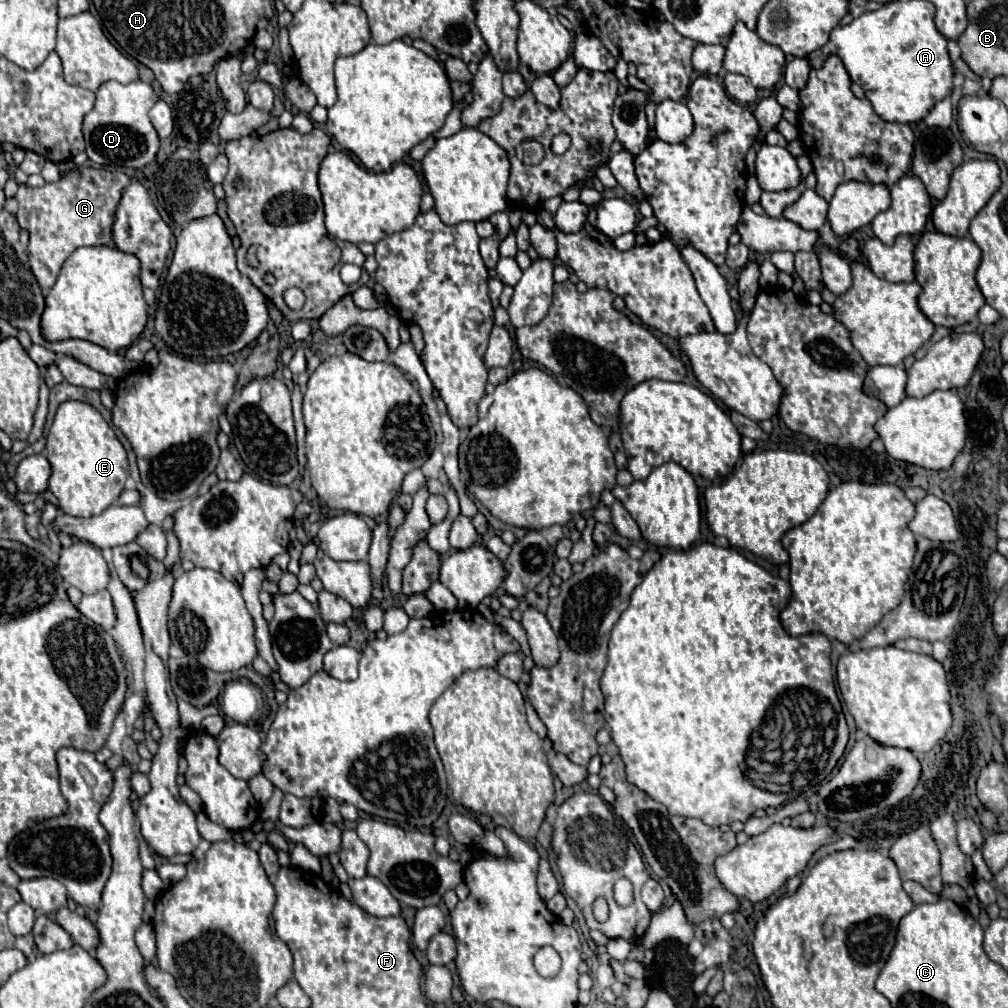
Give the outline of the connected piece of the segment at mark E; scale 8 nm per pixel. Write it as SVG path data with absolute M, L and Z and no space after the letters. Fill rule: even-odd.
M78 400L60 404L48 432L46 458L52 466L50 490L58 498L62 512L70 516L88 518L100 514L114 504L128 478L126 450L114 430L94 406Z

